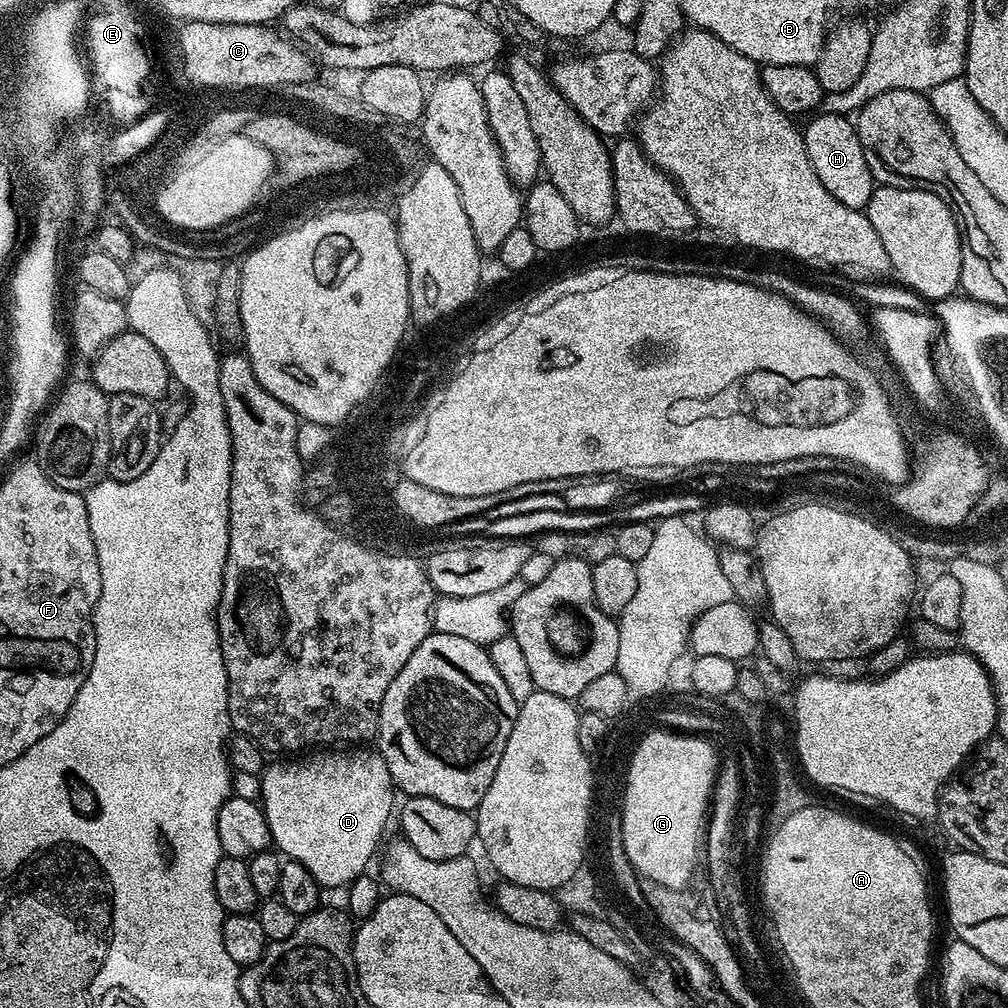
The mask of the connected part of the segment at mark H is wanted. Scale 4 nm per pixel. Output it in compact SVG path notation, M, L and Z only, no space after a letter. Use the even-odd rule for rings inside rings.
M824 112L813 115L808 122L802 128L804 145L810 158L810 166L814 166L814 174L822 178L822 186L826 186L826 190L830 190L830 194L834 194L834 198L838 198L842 206L867 209L874 181L855 123L848 116Z

